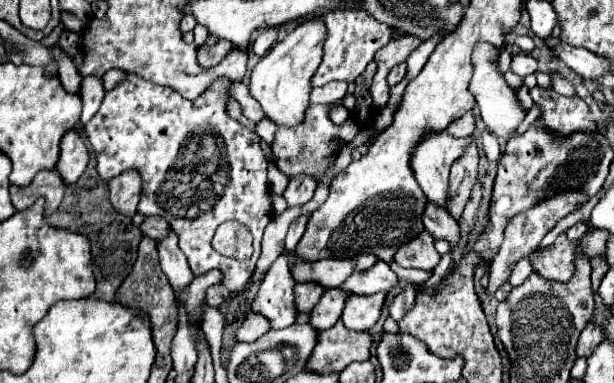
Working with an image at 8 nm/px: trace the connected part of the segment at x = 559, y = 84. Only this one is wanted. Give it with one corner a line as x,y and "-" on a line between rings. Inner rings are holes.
553,71
551,73
551,87
557,91
557,93
563,93
563,95
573,95
575,89
573,89
573,83
569,83
561,73

